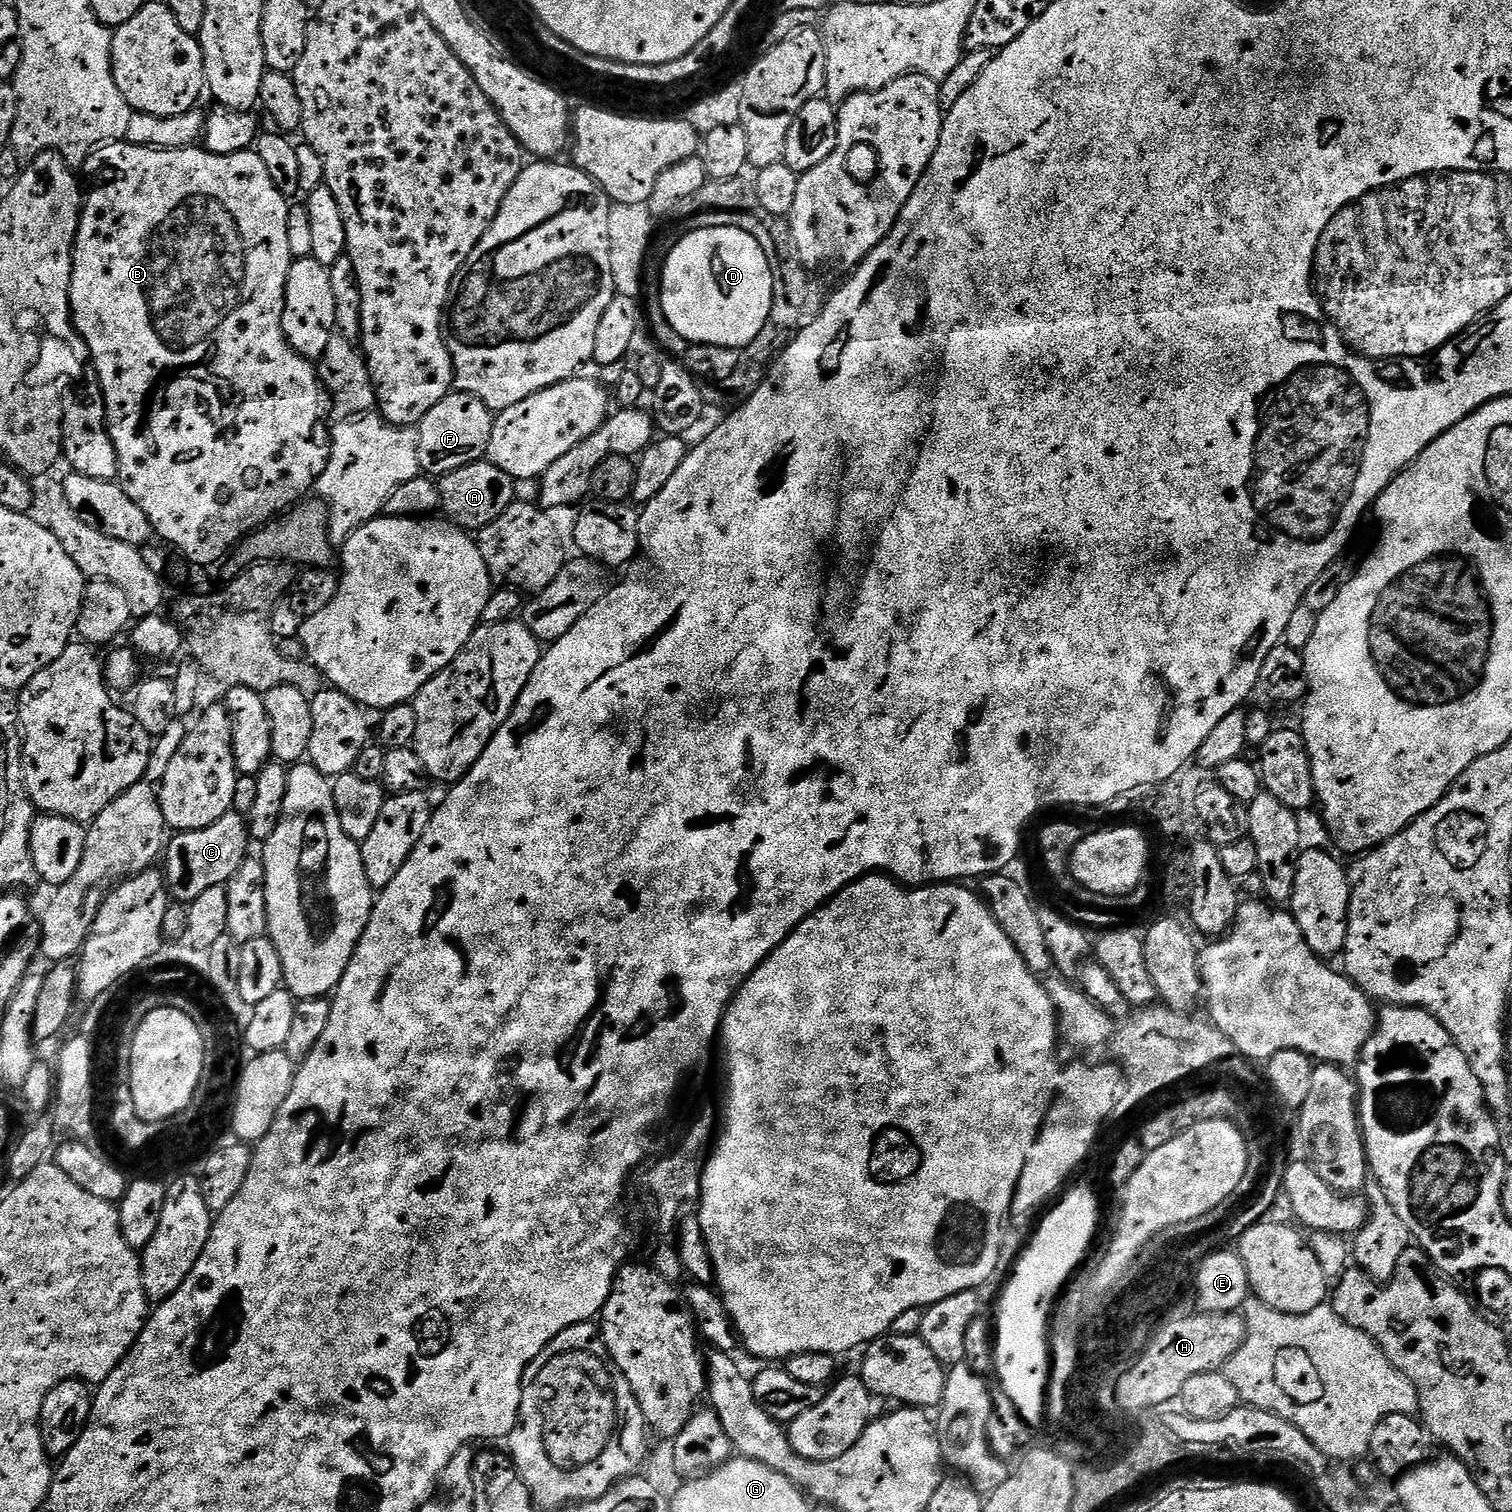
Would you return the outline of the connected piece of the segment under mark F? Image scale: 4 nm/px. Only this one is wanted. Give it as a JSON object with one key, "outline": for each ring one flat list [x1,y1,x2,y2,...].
{"outline":[[459,390,449,392,418,425,418,458,421,473,439,478,462,466,485,459,490,446,493,419,492,409,486,406,486,402,482,402,482,398]]}

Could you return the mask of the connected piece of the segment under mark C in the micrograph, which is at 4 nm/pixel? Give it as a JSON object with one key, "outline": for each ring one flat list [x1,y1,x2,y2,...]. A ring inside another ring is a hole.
{"outline":[[235,810,202,830,182,832,173,837,173,840,171,837,167,841,166,851,162,856,162,871,173,901,191,902,198,898,198,894,210,890,210,886,227,885,228,879,249,855,248,821]]}

